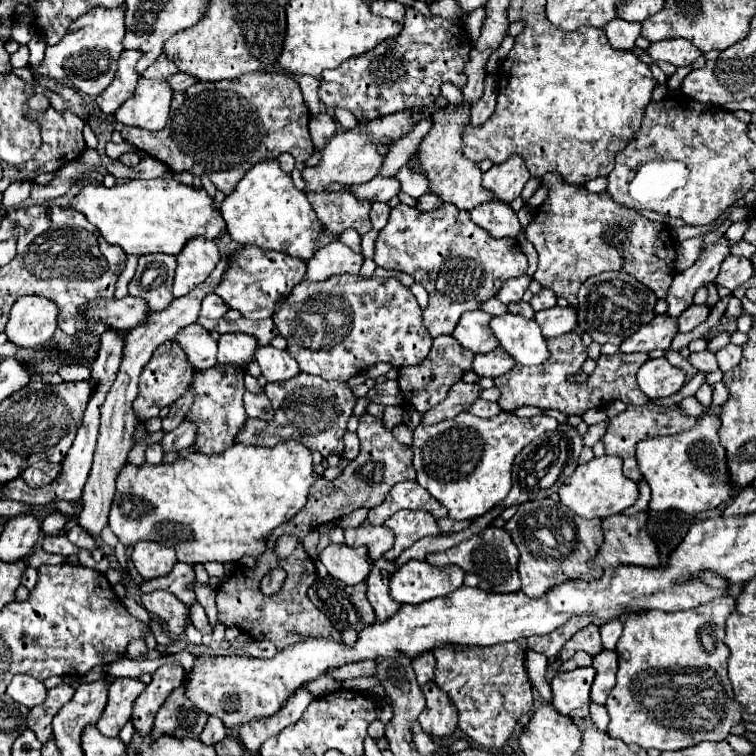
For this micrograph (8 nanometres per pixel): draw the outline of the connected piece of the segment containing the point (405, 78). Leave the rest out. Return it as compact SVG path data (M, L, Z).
M406 9L406 23L400 35L384 39L372 51L348 59L338 69L324 71L320 101L328 107L348 109L360 123L404 109L422 109L438 97L442 83L452 81L458 87L466 83L464 63L468 53L470 39L460 25L442 17L426 19L418 9Z

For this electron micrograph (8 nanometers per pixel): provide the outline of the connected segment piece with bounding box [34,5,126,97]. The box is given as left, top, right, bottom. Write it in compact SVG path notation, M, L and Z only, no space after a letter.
M124 5L118 9L94 7L86 15L80 15L70 25L70 31L66 31L66 35L56 45L46 47L44 61L38 67L34 67L34 71L42 77L50 77L50 79L58 79L58 81L70 81L68 85L72 85L74 89L88 93L92 97L98 95L114 79L118 59L124 51L124 47L122 47L122 39L126 35L124 17L126 17Z

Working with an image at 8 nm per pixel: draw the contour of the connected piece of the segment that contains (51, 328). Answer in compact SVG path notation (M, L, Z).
M22 297L14 303L6 325L6 335L20 347L34 347L58 329L58 305L42 297Z

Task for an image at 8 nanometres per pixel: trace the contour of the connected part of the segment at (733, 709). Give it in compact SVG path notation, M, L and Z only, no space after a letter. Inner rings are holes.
M726 595L726 597L718 597L706 605L698 605L696 609L688 609L688 611L674 611L674 613L664 613L664 611L646 611L642 615L628 615L626 621L624 621L624 633L616 645L616 653L618 653L618 663L620 663L620 669L618 669L618 683L616 687L612 689L608 701L606 701L606 709L608 709L608 715L610 715L610 725L608 725L608 735L610 737L616 737L616 739L622 739L624 743L636 743L644 749L660 749L660 751L678 751L678 749L686 749L686 747L692 747L692 745L698 745L700 741L724 741L728 735L730 735L730 729L734 725L740 723L742 719L742 707L740 703L734 699L732 695L732 689L730 689L730 679L728 679L728 647L724 643L724 627L726 627L726 619L728 615L734 611L734 597ZM708 635L708 651L704 647L704 639Z

